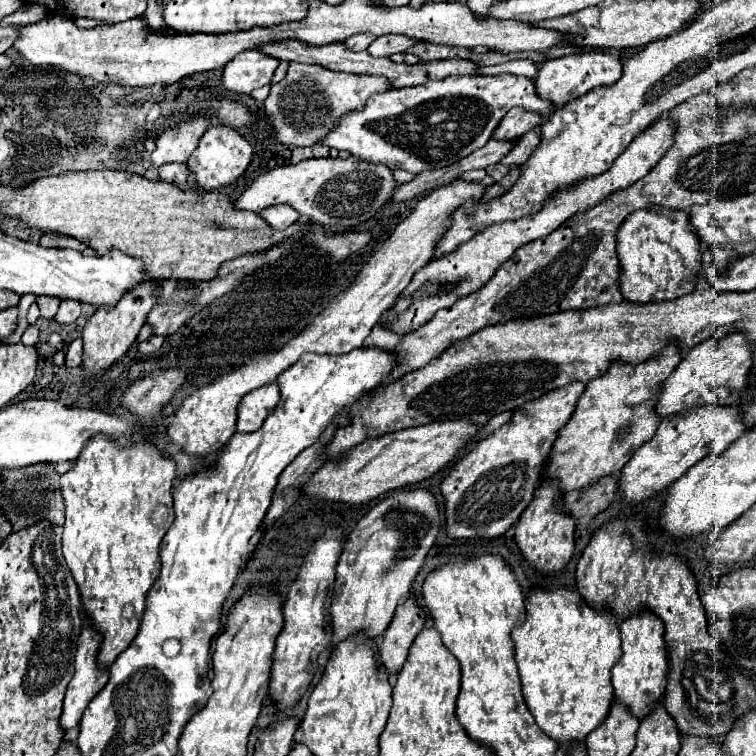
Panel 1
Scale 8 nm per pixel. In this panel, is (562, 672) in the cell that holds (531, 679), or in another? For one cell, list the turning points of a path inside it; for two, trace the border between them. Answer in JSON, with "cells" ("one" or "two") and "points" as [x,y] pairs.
{"cells":"one","points":[[546,675]]}

